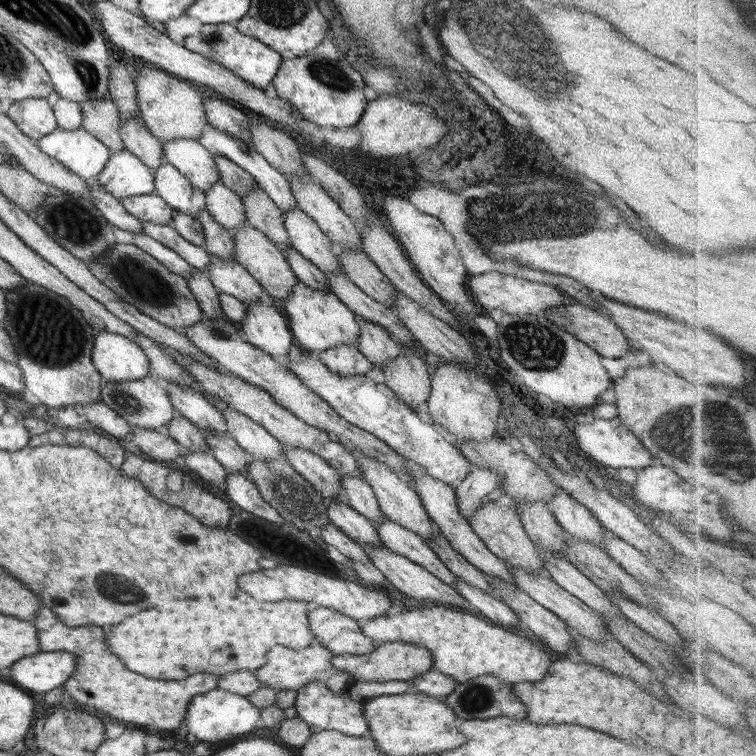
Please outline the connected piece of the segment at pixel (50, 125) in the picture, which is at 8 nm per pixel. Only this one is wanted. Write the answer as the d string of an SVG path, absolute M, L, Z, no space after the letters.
M46 98L14 101L6 115L26 133L26 136L35 140L58 128L53 107Z

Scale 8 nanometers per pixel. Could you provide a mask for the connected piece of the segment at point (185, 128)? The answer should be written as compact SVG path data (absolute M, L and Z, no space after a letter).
M150 65L140 66L134 80L140 117L158 141L164 144L164 141L176 138L198 140L209 123L201 90L194 90L187 80Z

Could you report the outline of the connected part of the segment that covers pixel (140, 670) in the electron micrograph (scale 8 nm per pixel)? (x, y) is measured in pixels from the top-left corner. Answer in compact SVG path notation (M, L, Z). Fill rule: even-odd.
M238 592L238 598L224 598L224 596L222 596L222 598L202 598L202 600L184 598L184 600L176 600L172 606L166 604L166 608L162 608L162 610L158 610L158 608L142 610L142 612L138 612L136 616L124 620L122 624L114 626L109 633L106 632L106 645L110 647L110 651L112 651L114 655L120 658L120 661L125 664L128 670L134 670L134 673L136 674L142 674L147 678L152 678L153 680L158 681L183 680L192 674L198 675L213 673L216 676L220 676L230 672L237 672L238 670L258 671L262 666L264 666L264 664L266 664L266 653L268 653L272 647L282 645L299 651L315 642L314 633L312 633L312 629L310 629L310 625L308 625L308 614L308 603L306 601L287 600L278 602L260 602L250 596L250 594L246 594L246 592Z

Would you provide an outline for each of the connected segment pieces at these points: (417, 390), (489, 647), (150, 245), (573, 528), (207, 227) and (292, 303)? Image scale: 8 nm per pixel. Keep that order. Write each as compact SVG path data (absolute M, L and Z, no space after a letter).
M405 349L384 365L384 384L416 410L430 396L430 374L421 354Z
M430 603L424 608L408 609L400 615L366 620L361 623L364 635L377 647L389 642L420 645L433 657L433 668L459 683L492 674L503 683L541 682L552 665L552 652L534 642L534 638L505 630L478 613L470 613L452 605Z
M132 234L132 236L134 237L134 240L132 240L133 246L138 246L144 252L150 254L170 271L182 275L186 280L192 275L194 268L190 267L176 252L164 246L161 242L146 234Z
M564 490L554 493L548 503L558 524L567 534L600 546L604 528L590 509Z
M207 209L197 215L197 220L201 223L204 240L206 240L203 250L210 256L216 256L221 260L227 260L227 262L234 260L232 233L216 222L214 216Z
M298 281L283 301L286 318L290 317L290 331L302 350L319 354L336 345L356 345L360 333L358 316L333 292L312 289Z

